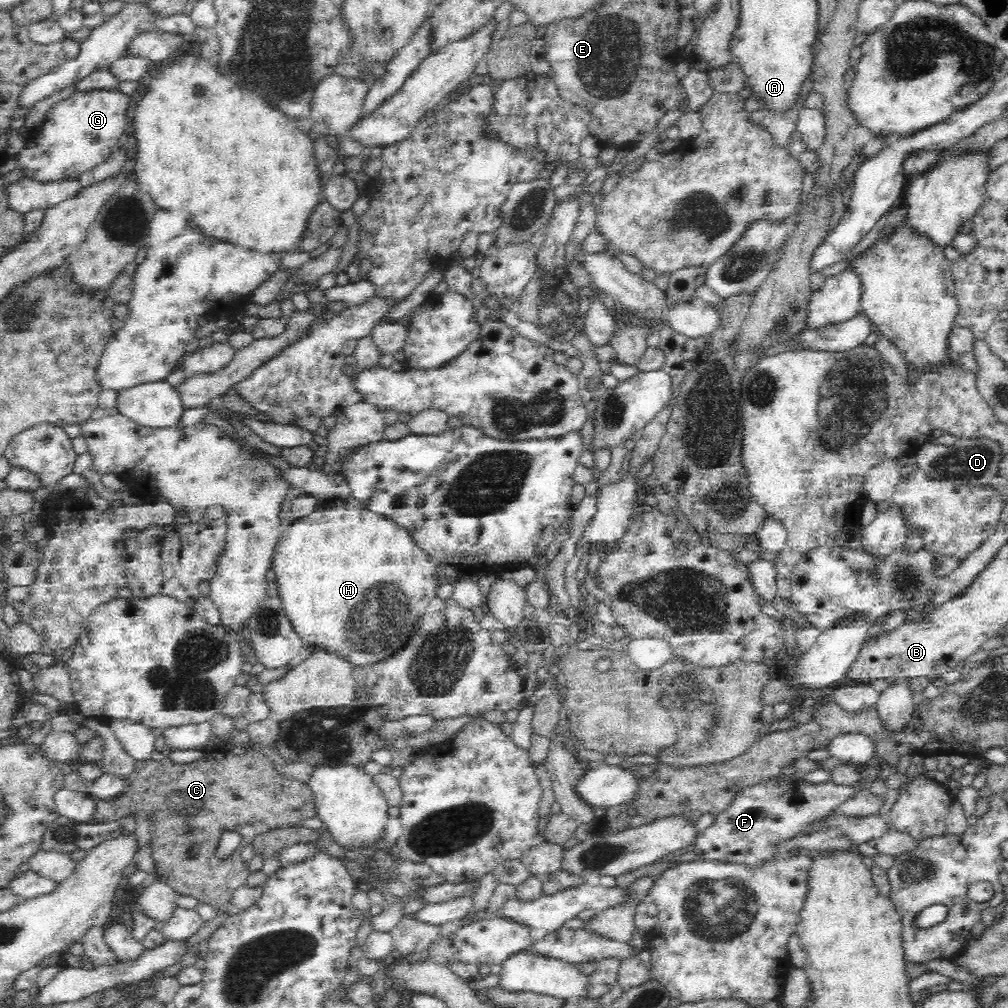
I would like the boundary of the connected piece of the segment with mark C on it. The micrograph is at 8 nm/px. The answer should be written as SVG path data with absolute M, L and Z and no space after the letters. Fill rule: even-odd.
M248 747L245 750L230 750L226 751L223 749L206 750L204 751L203 757L194 762L176 764L171 759L166 757L162 761L155 761L154 759L137 760L135 769L127 776L124 777L124 792L116 798L116 800L100 800L96 804L96 816L94 816L94 823L107 823L115 821L116 819L125 818L133 814L134 816L140 813L148 813L152 815L154 819L154 831L149 841L152 846L152 858L154 863L157 865L158 876L162 881L165 881L174 891L177 896L184 898L191 897L195 899L198 904L208 904L215 909L225 907L233 896L233 892L240 887L244 887L247 882L248 876L251 874L248 865L242 862L240 854L248 844L253 842L253 838L261 832L276 828L276 827L291 827L298 824L302 824L303 820L316 817L315 802L313 801L313 794L311 788L306 781L300 781L286 777L276 770L276 766L273 761L268 760L266 755L263 755L259 751L254 751ZM226 832L236 832L240 834L241 842L240 846L224 860L220 860L216 854L218 854L218 846L220 846L220 838L222 834Z

